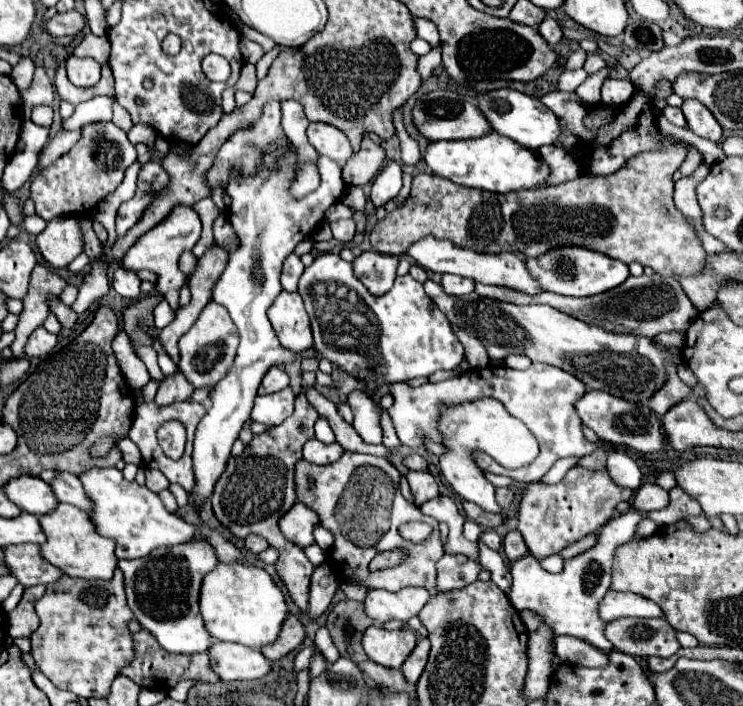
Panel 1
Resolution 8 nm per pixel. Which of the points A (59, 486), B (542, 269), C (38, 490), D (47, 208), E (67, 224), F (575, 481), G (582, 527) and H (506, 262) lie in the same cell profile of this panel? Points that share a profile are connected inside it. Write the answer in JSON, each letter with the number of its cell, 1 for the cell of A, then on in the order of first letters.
{"A":1,"B":2,"C":3,"D":4,"E":5,"F":6,"G":6,"H":7}

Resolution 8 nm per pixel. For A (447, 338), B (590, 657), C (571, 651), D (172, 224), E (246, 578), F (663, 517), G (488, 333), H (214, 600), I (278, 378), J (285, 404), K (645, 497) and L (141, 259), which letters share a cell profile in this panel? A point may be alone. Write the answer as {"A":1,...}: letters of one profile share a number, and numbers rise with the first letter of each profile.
{"A":1,"B":2,"C":2,"D":3,"E":4,"F":5,"G":6,"H":4,"I":7,"J":8,"K":9,"L":3}

